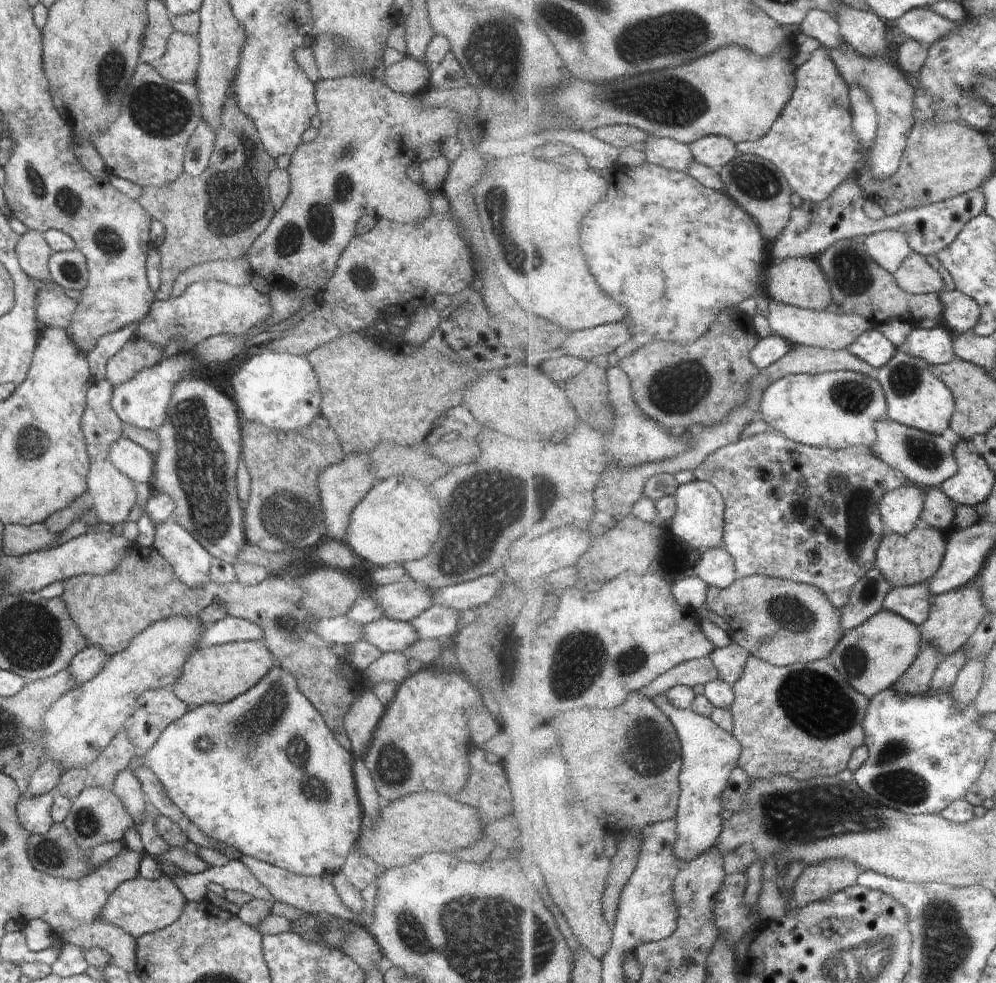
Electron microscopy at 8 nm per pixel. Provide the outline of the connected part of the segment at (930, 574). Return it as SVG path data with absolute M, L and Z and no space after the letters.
M924 522L918 524L917 528L907 535L888 532L881 548L878 549L877 566L882 569L894 587L912 586L932 581L945 562L950 535L951 532L945 532Z

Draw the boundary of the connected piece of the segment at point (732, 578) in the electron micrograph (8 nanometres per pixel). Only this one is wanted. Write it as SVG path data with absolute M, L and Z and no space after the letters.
M712 548L704 554L700 566L696 568L696 574L704 578L710 586L728 588L736 582L736 560L734 556L724 548Z

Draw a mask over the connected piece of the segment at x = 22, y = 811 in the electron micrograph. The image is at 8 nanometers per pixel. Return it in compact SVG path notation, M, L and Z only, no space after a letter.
M49 792L19 798L16 807L17 817L30 835L46 834L54 824L51 815L53 800Z

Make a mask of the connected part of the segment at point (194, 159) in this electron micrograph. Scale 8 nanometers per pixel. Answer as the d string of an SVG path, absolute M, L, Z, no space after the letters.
M204 122L200 123L187 142L183 160L183 170L191 177L202 174L209 165L209 158L215 148L215 136L211 128Z

